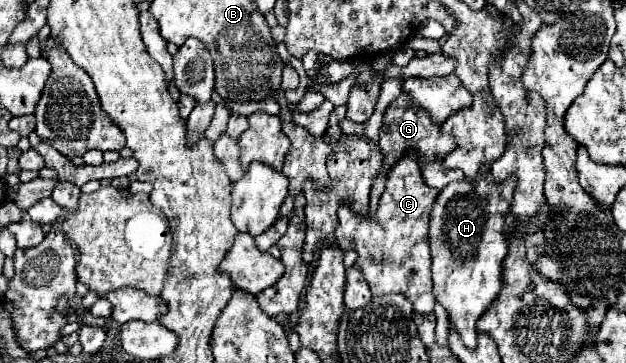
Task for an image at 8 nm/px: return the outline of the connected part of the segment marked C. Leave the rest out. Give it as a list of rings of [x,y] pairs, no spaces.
[[[413,154],[401,158],[395,168],[387,174],[385,192],[381,194],[377,220],[369,220],[363,226],[345,226],[339,222],[335,238],[341,250],[355,250],[359,270],[363,272],[371,292],[375,296],[403,294],[413,302],[415,312],[433,312],[435,296],[431,292],[431,256],[429,256],[429,214],[437,198],[437,190],[427,186],[421,178],[421,168]]]

